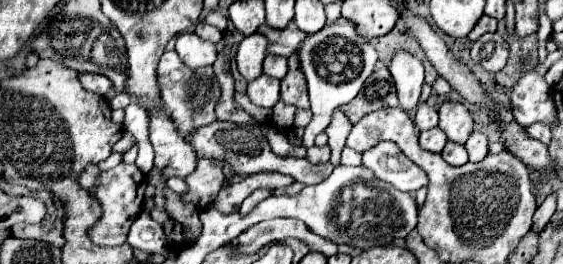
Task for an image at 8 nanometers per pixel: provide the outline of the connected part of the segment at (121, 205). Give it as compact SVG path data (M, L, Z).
M120 163L114 169L100 171L100 181L92 191L92 197L100 203L102 215L100 221L96 221L96 225L92 225L92 231L88 233L96 245L112 247L112 245L126 243L130 221L136 219L136 215L144 207L144 189L146 189L146 175L136 165Z

